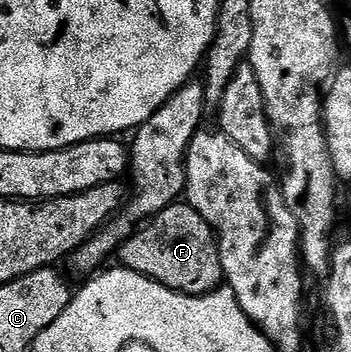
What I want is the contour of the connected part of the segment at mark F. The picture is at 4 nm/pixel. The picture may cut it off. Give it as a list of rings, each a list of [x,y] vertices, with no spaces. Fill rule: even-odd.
[[[187,203],[166,207],[158,216],[141,224],[120,246],[119,257],[123,268],[191,297],[213,293],[225,284],[216,233]]]

